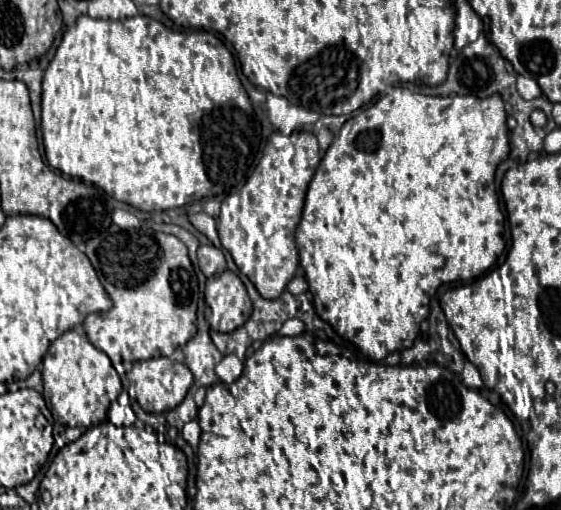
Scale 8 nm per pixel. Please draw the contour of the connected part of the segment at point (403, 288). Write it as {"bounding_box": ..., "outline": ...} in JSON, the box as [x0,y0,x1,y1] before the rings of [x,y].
{"bounding_box":[295,87,509,362],"outline":[[[403,87],[389,89],[373,107],[367,111],[361,111],[359,115],[345,121],[339,135],[331,143],[331,147],[325,151],[305,197],[305,207],[301,221],[295,231],[297,249],[299,249],[299,261],[305,271],[305,279],[309,283],[309,291],[313,295],[313,305],[319,317],[333,325],[333,329],[355,343],[357,349],[369,357],[369,360],[380,362],[393,351],[409,349],[419,333],[421,321],[427,317],[427,305],[429,297],[435,295],[437,287],[449,281],[467,281],[473,277],[479,277],[489,267],[495,265],[497,257],[503,253],[505,245],[501,239],[503,231],[503,213],[499,211],[499,201],[495,193],[495,169],[499,161],[505,161],[509,155],[509,129],[507,129],[507,113],[503,99],[499,95],[491,95],[485,99],[479,99],[475,95],[455,95],[455,97],[429,97],[411,93]]]}

